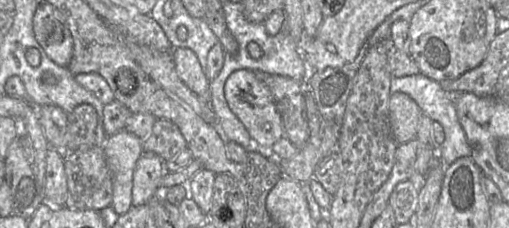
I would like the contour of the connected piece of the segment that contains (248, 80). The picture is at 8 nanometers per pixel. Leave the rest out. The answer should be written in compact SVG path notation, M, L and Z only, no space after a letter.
M240 69L231 73L225 82L224 93L230 110L248 131L252 144L260 149L271 149L275 142L285 136L282 118L272 93L255 71Z

